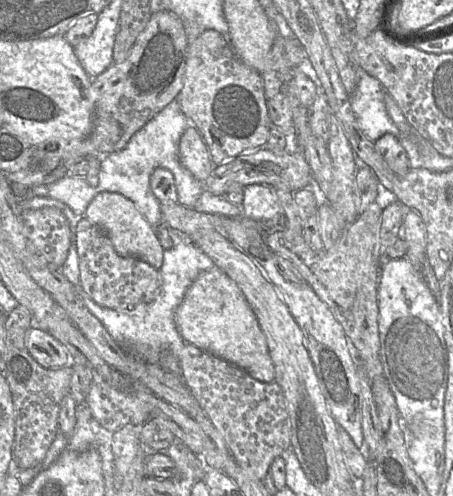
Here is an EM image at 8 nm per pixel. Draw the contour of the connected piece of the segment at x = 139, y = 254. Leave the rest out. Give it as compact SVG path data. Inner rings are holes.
M117 192L98 193L89 203L84 217L100 226L108 235L116 252L126 258L141 259L157 270L160 270L164 259L164 248L135 204Z

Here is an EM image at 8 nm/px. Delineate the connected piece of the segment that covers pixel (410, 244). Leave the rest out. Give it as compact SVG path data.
M411 210L406 214L402 226L402 234L403 240L407 243L405 258L419 270L426 256L427 228L416 210Z

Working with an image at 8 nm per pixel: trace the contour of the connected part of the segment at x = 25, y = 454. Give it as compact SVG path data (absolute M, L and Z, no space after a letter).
M20 304L6 316L5 377L11 391L15 411L12 459L22 469L39 465L59 433L60 404L64 395L70 391L73 373L71 366L47 369L33 359L26 347L26 332L33 324L32 314Z

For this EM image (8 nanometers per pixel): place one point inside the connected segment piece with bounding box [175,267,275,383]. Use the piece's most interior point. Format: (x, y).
(214, 316)

